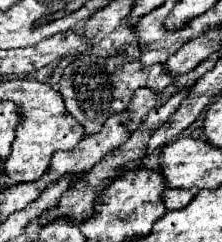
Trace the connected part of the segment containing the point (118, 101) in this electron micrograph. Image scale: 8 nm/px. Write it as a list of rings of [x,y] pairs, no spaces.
[[[80,56],[72,60],[60,78],[60,94],[64,98],[66,110],[84,126],[86,134],[96,134],[102,130],[104,122],[126,110],[128,104],[132,102],[134,92],[140,86],[148,86],[154,92],[162,92],[168,84],[174,82],[174,76],[164,70],[162,64],[156,66],[142,66],[140,60],[128,62],[126,56],[108,56],[108,58],[94,58],[94,56]]]

